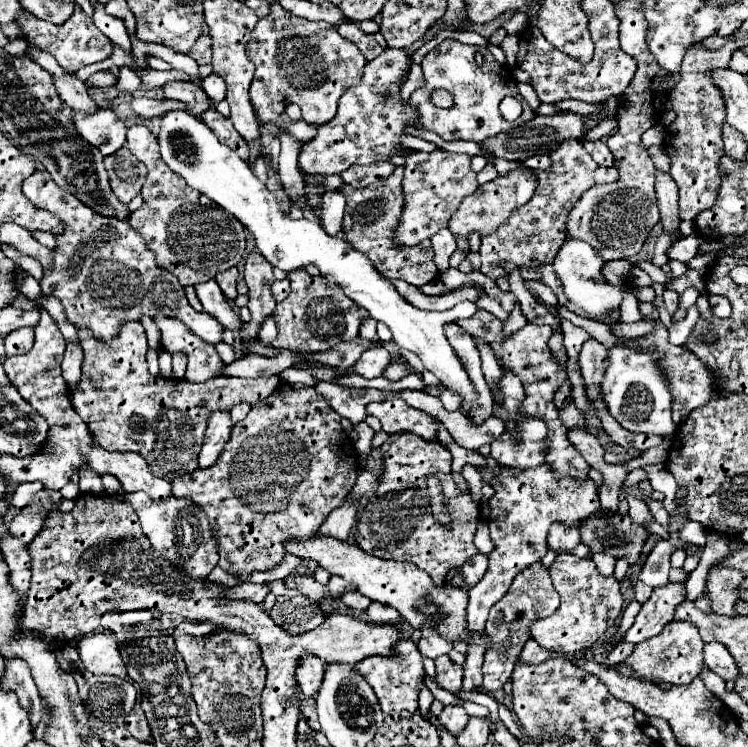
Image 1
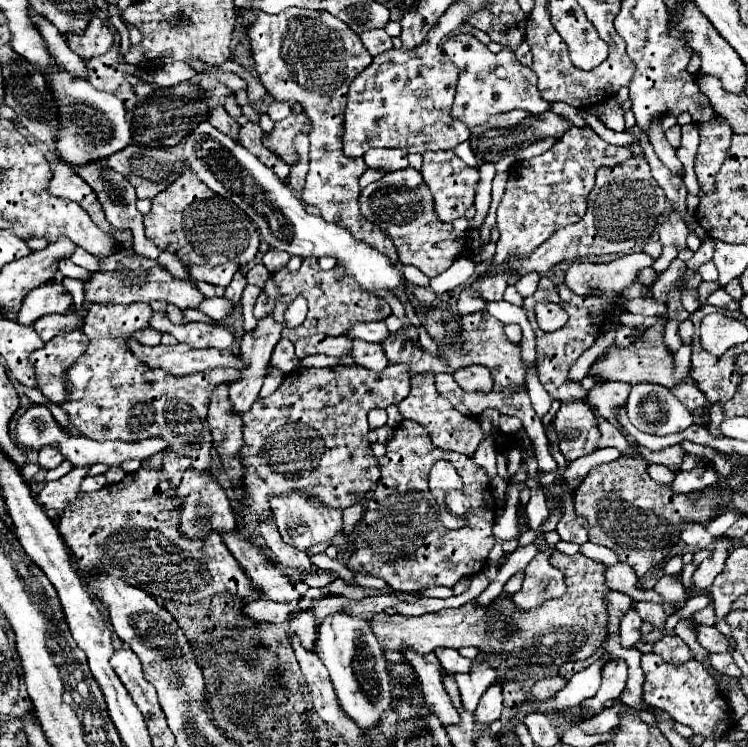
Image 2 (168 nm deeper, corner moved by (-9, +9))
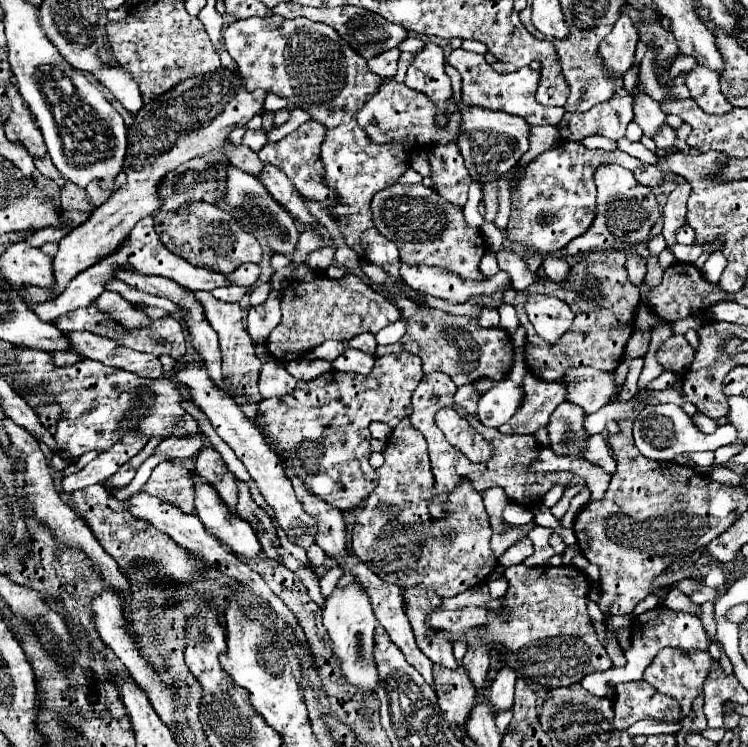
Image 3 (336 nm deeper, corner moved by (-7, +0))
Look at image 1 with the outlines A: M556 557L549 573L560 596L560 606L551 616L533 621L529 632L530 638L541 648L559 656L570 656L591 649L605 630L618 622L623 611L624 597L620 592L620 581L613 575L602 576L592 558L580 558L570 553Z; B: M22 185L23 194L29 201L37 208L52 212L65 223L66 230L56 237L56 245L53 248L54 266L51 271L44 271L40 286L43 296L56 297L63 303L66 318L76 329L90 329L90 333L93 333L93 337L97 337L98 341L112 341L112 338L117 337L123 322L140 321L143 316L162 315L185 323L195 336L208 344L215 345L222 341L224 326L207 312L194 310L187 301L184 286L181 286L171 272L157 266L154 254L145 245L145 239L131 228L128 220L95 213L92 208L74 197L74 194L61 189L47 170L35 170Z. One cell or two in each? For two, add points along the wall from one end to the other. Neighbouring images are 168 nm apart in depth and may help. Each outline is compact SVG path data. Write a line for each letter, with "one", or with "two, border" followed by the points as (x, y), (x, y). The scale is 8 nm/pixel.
A: one
B: one

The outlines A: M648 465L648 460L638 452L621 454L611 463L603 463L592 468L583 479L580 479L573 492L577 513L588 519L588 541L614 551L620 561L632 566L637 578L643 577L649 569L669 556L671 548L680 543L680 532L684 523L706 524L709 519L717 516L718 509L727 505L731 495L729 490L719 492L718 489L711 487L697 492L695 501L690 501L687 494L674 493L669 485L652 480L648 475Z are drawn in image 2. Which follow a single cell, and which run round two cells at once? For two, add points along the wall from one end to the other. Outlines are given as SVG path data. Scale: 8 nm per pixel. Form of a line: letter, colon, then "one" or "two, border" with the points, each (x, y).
A: one

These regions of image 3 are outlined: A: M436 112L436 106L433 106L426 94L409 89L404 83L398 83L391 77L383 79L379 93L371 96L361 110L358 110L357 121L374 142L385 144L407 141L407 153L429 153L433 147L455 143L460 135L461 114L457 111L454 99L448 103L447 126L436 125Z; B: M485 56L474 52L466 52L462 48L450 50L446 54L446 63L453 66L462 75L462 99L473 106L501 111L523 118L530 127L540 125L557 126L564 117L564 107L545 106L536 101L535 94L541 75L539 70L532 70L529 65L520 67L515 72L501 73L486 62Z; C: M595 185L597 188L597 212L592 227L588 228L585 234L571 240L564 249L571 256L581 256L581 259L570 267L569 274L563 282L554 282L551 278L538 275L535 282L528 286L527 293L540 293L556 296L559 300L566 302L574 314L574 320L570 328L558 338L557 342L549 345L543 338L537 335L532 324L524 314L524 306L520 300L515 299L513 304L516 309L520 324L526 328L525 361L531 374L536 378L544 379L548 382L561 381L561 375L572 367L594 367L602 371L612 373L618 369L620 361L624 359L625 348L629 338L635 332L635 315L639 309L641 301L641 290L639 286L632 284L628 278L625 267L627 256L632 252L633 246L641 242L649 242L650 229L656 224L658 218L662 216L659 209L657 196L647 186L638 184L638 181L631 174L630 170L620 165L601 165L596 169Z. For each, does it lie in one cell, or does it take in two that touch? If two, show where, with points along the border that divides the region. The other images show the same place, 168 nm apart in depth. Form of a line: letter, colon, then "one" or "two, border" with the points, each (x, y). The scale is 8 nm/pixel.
A: one
B: one
C: two, border (631, 248), (592, 250), (581, 256)

